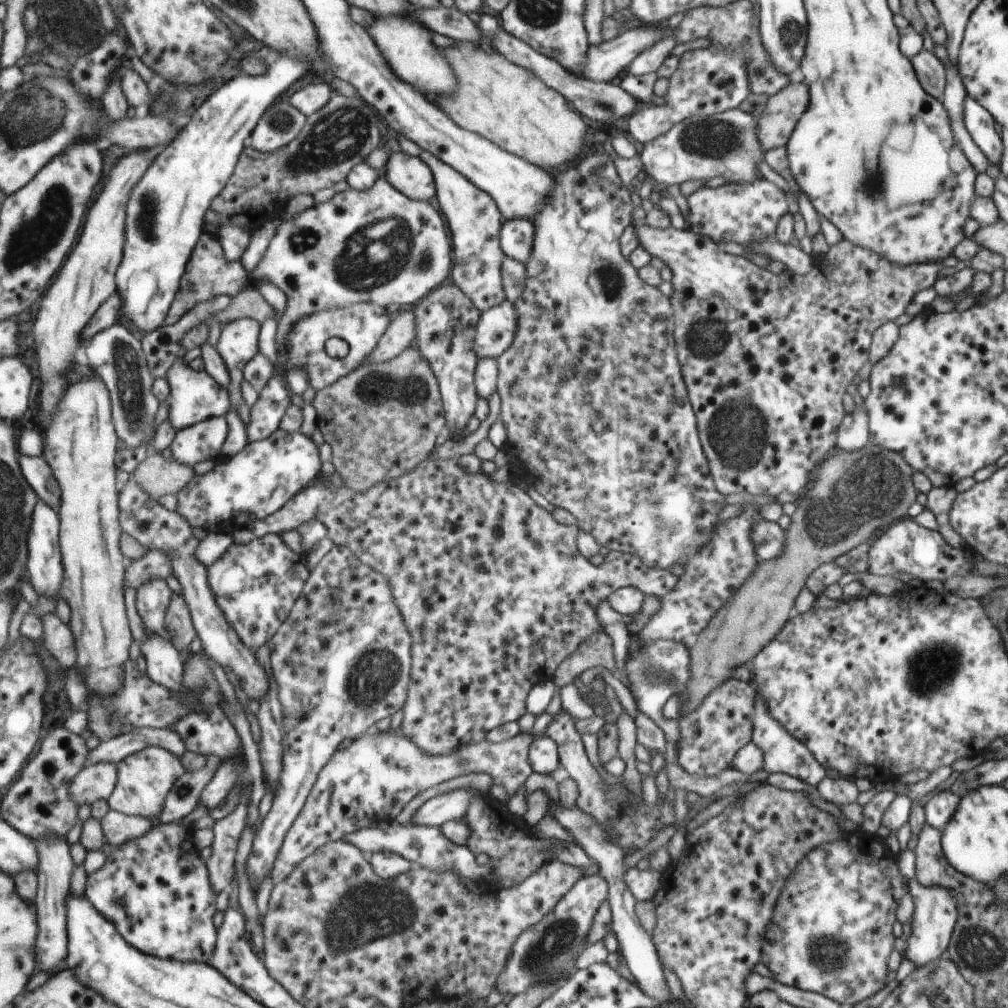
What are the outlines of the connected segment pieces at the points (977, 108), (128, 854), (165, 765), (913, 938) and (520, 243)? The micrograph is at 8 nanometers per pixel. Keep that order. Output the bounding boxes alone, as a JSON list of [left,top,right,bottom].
[[963,95,1004,165],[87,821,221,963],[109,745,187,818],[903,882,959,968],[501,218,533,264]]

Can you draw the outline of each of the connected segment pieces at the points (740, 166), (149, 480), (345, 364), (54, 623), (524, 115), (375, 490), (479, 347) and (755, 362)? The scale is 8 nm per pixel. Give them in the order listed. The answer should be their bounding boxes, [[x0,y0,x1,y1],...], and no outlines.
[[638,108,766,191],[133,451,196,499],[287,302,389,392],[42,610,78,670],[435,41,584,168],[234,457,678,756],[474,300,518,359],[634,221,945,496]]

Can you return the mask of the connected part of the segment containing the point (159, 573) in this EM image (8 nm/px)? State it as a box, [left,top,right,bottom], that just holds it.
[126,548,175,590]

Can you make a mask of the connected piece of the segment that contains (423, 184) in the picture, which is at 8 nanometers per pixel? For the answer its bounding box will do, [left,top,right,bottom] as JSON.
[385,151,436,201]

